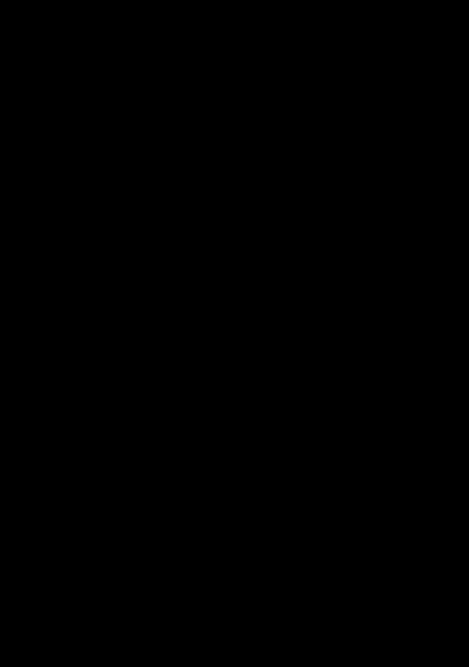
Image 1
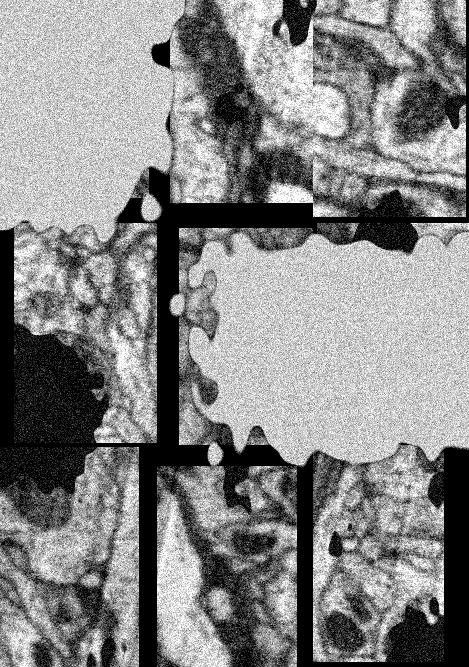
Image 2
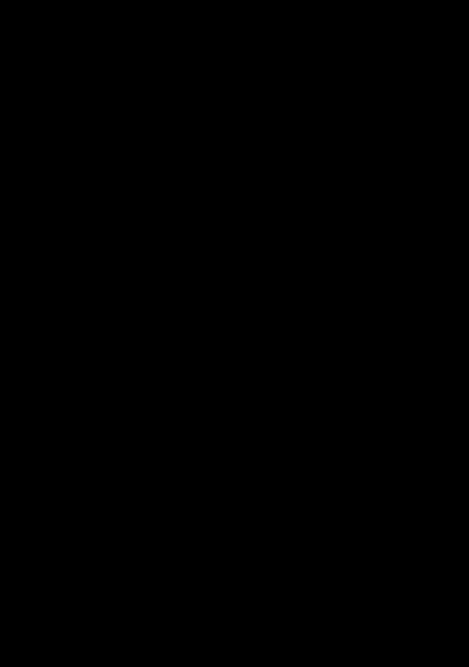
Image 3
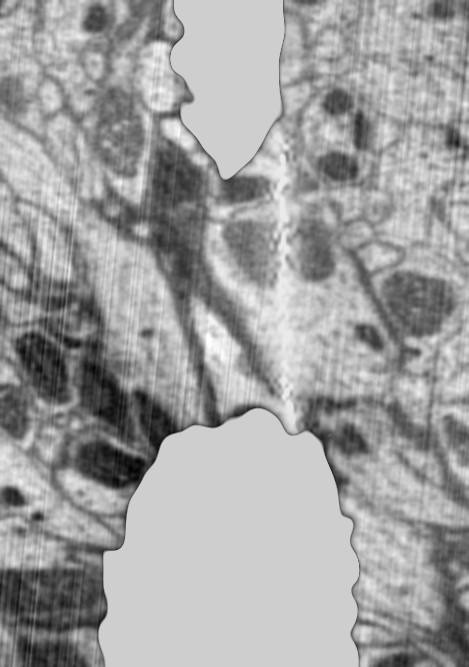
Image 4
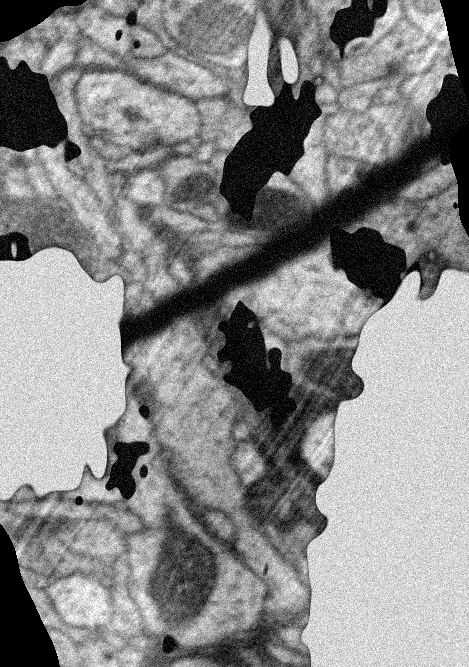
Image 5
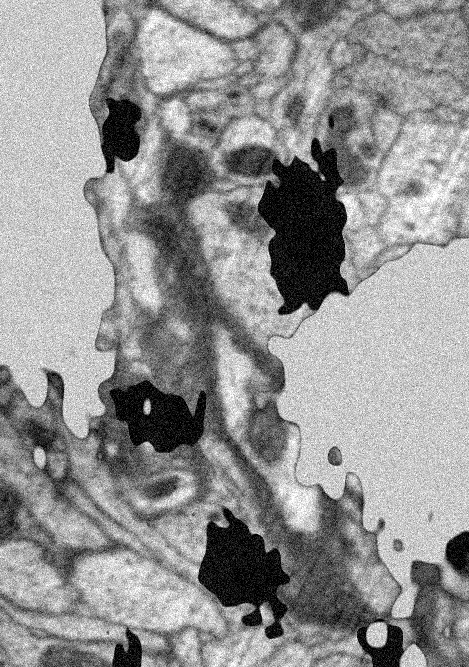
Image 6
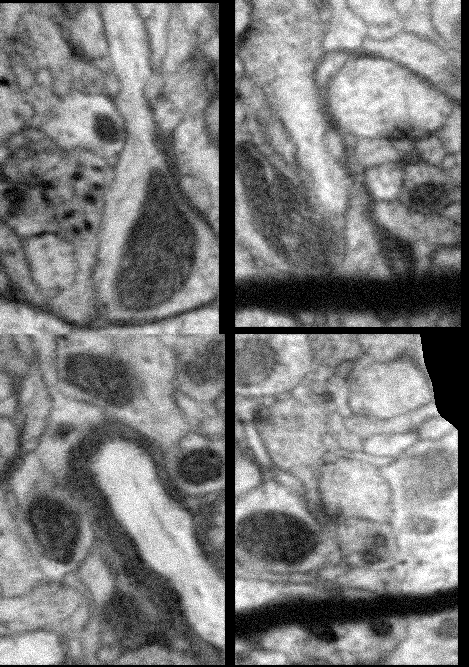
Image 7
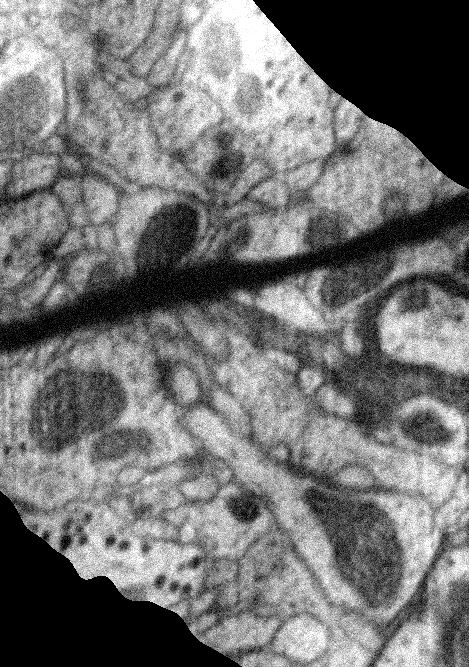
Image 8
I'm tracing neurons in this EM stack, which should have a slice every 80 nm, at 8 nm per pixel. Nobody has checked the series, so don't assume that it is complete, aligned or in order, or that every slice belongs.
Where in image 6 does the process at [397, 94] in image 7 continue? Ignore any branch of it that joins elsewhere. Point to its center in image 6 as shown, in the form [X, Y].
[171, 55]

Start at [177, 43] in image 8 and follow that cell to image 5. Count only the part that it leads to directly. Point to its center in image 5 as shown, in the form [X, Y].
[356, 99]

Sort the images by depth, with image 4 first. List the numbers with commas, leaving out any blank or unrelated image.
4, 6, 2, 5, 8, 7

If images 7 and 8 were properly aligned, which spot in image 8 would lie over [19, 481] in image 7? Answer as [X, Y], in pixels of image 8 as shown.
[370, 409]

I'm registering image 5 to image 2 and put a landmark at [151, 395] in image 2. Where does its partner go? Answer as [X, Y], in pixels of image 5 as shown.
[113, 238]

